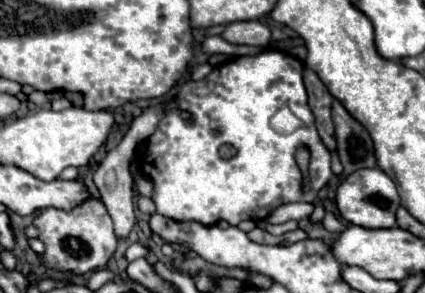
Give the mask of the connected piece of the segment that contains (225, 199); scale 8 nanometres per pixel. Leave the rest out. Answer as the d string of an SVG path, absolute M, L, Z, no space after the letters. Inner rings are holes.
M264 50L256 56L242 56L234 62L216 66L204 80L184 82L174 96L176 106L164 110L154 134L146 140L144 152L138 162L140 172L154 184L150 198L156 204L156 212L176 222L190 220L210 226L226 220L228 224L236 226L242 220L262 222L262 218L286 202L314 202L318 192L332 178L332 170L330 152L320 142L314 126L314 116L308 108L302 72L304 66L294 56ZM182 110L192 114L192 122L182 120ZM222 144L232 144L236 148L236 156L222 160L218 156L218 148ZM300 146L308 146L312 152L308 168L308 190L304 190L304 174L300 172L294 158Z

